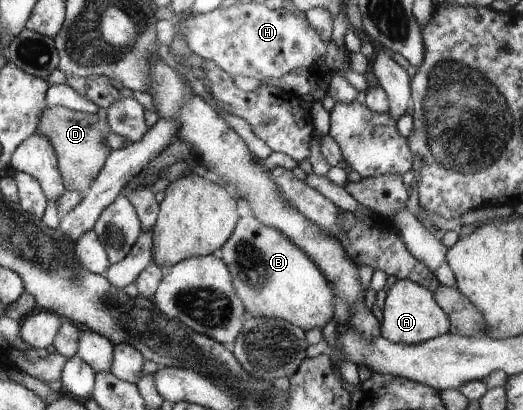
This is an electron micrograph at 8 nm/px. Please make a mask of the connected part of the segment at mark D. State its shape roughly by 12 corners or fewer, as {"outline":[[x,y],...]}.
{"outline":[[48,105],[38,135],[68,190],[84,193],[111,150],[106,110]]}

